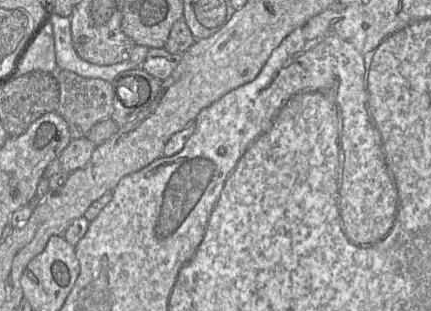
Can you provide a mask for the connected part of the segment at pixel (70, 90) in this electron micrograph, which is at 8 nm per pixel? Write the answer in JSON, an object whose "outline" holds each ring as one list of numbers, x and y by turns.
{"outline":[[58,69,55,72,60,99,56,112,66,121,72,139,86,137,99,121,110,118,113,111,111,83,98,78,85,78,74,72]]}

